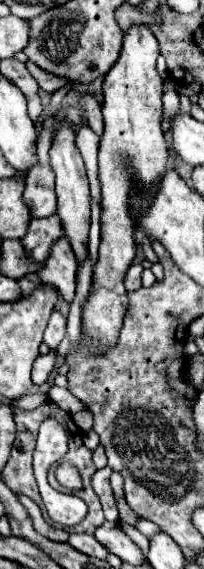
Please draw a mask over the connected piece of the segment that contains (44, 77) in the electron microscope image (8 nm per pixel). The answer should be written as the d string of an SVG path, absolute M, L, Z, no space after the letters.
M27 62L27 68L29 68L29 72L33 74L33 78L37 80L37 84L39 84L39 88L41 90L45 90L45 92L55 92L55 90L59 90L61 86L65 86L69 80L67 78L61 78L61 76L55 76L55 74L51 74L51 72L43 72L37 64L33 64L33 62Z

